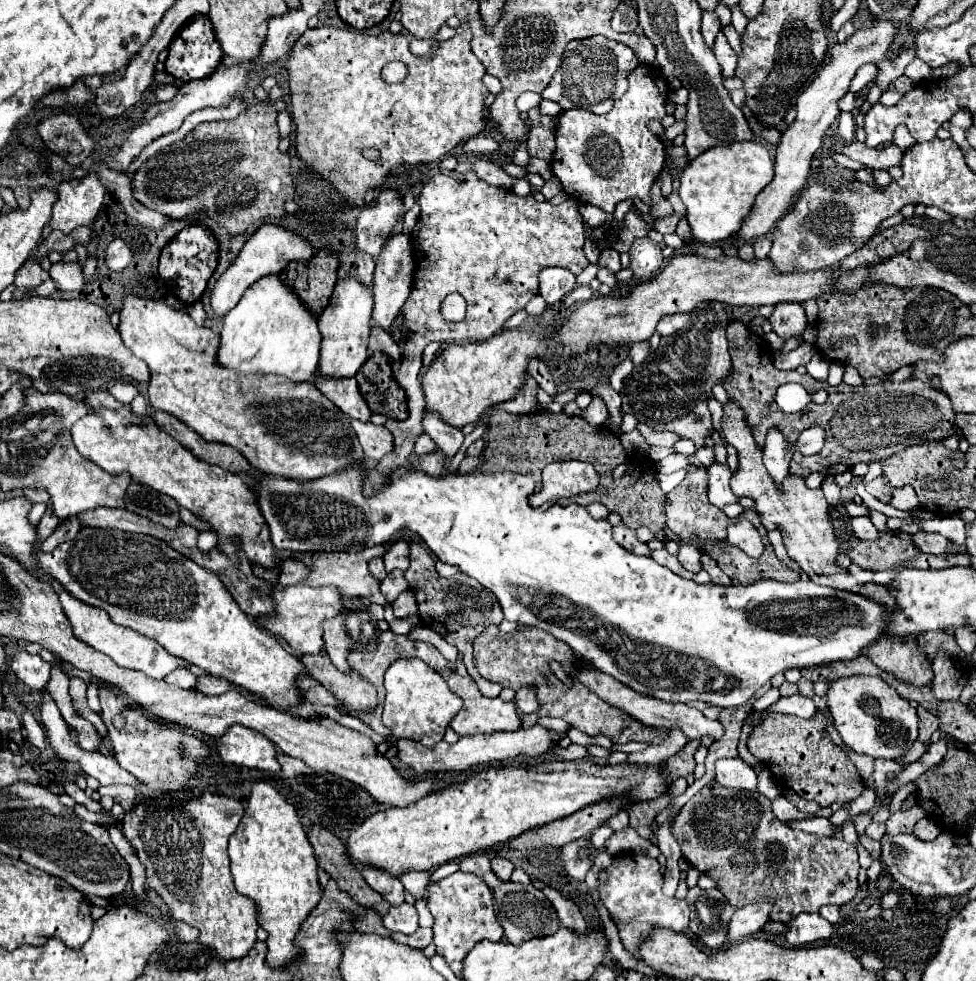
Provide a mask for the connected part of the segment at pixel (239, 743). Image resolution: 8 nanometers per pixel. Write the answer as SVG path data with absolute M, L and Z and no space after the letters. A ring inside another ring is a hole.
M231 726L223 736L215 738L215 750L225 764L237 764L257 770L279 772L281 766L275 758L273 742L265 740L263 734L245 726Z

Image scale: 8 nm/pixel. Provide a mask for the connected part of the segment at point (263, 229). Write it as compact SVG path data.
M261 224L251 238L245 242L241 252L237 254L235 262L223 272L223 276L217 280L213 292L211 292L211 308L217 316L225 316L243 296L243 292L257 282L257 278L267 274L279 274L289 262L305 262L313 256L313 246L299 234L277 226L277 224Z

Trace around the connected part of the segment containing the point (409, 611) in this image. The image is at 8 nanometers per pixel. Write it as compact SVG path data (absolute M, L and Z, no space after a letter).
M411 590L401 592L399 598L391 606L393 606L393 612L397 618L409 618L409 616L417 614L417 600Z

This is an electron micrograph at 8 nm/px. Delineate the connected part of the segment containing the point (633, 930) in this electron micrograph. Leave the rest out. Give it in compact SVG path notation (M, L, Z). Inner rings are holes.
M633 852L633 856L613 856L613 864L605 868L607 880L599 880L599 896L601 902L607 906L613 922L619 928L619 938L623 942L623 948L637 960L639 956L639 946L649 938L653 928L669 928L673 932L687 932L689 926L689 906L685 900L675 900L675 898L665 898L661 892L663 886L663 874L659 870L659 862Z

